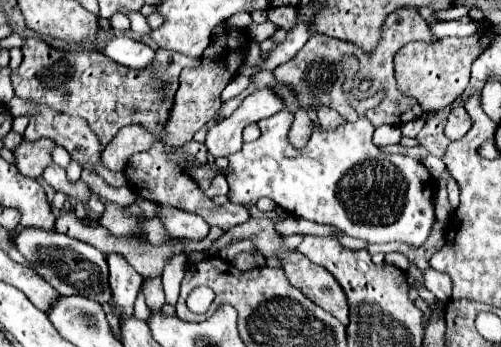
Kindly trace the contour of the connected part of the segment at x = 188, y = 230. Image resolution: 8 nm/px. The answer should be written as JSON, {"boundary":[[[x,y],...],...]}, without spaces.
{"boundary":[[[160,206],[160,220],[174,238],[190,238],[200,242],[210,232],[210,226],[202,218],[184,210],[174,210],[172,206]]]}

